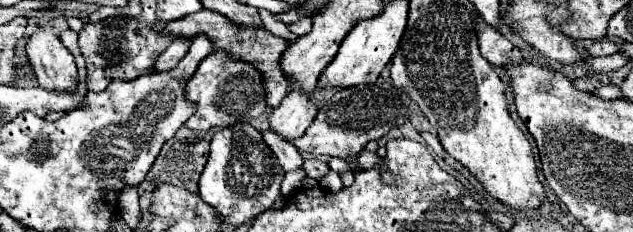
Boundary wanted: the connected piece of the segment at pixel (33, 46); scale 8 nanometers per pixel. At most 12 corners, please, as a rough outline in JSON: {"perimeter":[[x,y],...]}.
{"perimeter":[[51,26],[25,44],[39,86],[75,90],[77,66]]}

